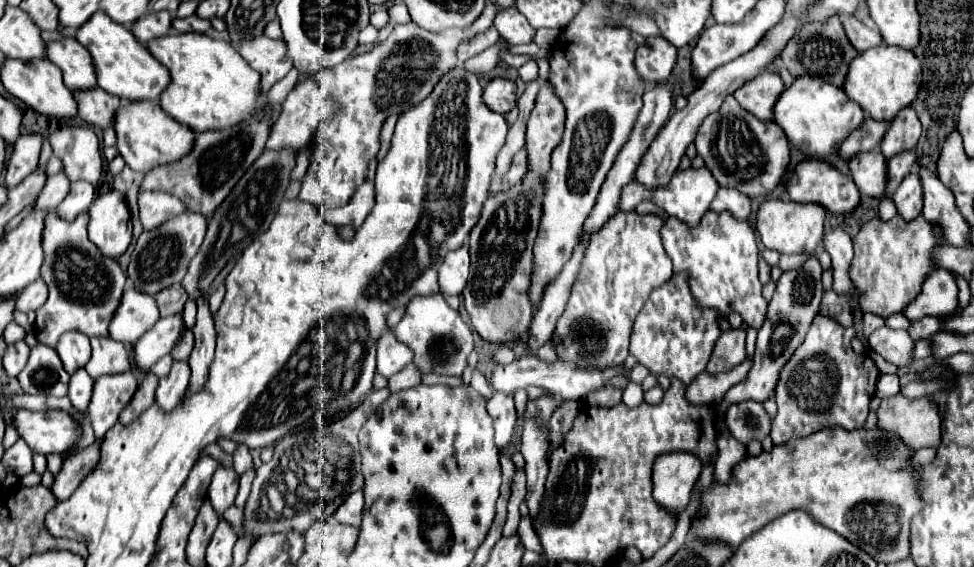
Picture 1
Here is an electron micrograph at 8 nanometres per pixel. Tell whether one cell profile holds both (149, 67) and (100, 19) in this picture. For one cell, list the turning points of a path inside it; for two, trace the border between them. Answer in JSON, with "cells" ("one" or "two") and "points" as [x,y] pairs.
{"cells":"one","points":[[131,46]]}

